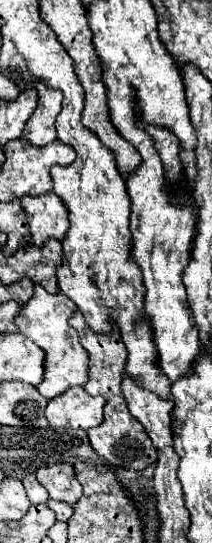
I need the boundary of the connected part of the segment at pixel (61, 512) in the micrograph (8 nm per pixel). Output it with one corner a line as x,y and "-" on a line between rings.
50,500
50,502
48,502
48,506
54,510
56,520
60,520
60,522
66,522
66,520
72,516
72,506
68,506
68,504
64,504
64,502

